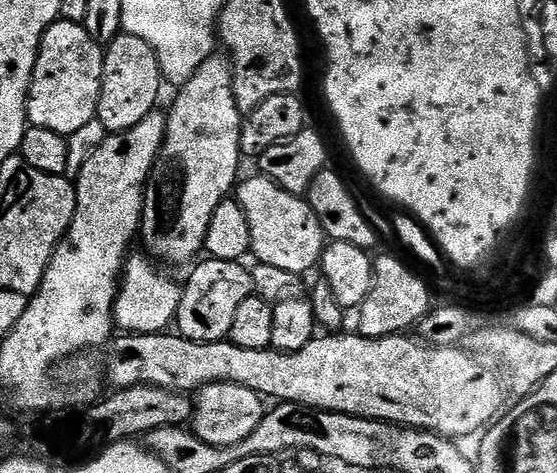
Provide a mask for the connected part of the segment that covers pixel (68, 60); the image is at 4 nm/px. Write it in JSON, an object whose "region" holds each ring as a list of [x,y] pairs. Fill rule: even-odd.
{"region":[[[60,20],[51,23],[41,37],[33,82],[25,102],[28,125],[51,128],[51,132],[68,136],[77,132],[83,124],[96,119],[104,67],[105,51],[102,43],[91,40],[82,23]]]}

